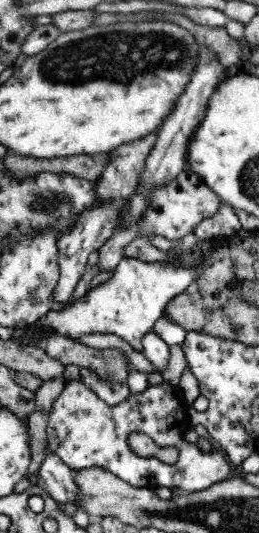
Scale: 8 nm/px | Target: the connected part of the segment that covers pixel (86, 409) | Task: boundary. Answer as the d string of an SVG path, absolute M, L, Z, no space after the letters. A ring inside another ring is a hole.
M67 382L59 398L53 402L49 424L47 424L47 450L57 456L71 472L87 468L105 468L113 476L135 488L147 488L155 492L157 488L181 488L187 492L207 490L215 482L229 480L231 468L227 456L221 454L217 446L211 452L201 452L197 444L185 442L183 432L193 428L189 418L189 408L185 394L179 386L163 382L151 386L141 394L129 394L129 398L117 406L109 406L95 392L91 392L83 382ZM131 434L145 434L159 448L175 446L179 450L179 460L175 464L165 464L155 456L139 456L129 446Z

